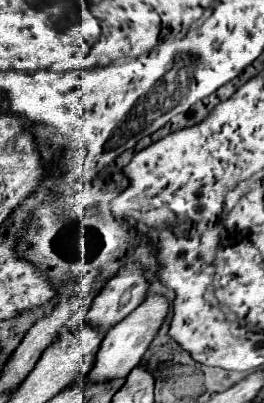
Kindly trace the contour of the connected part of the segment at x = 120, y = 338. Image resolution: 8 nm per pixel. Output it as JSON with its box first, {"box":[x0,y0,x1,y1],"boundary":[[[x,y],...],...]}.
{"box":[88,294,170,382],"boundary":[[[152,294],[134,312],[130,312],[124,320],[120,320],[116,326],[112,326],[106,332],[106,338],[98,350],[92,372],[88,372],[88,380],[104,382],[104,380],[114,380],[114,378],[126,378],[130,374],[130,370],[142,360],[150,342],[156,338],[164,318],[168,316],[168,310],[170,310],[170,300],[166,296]]]}

